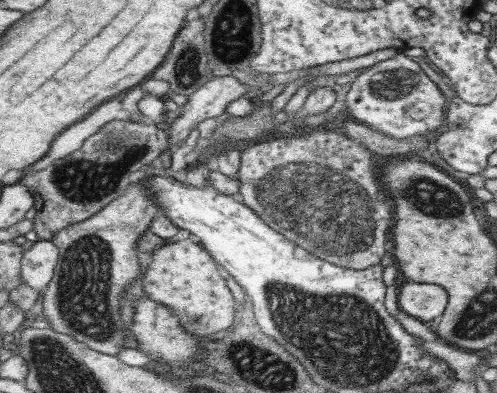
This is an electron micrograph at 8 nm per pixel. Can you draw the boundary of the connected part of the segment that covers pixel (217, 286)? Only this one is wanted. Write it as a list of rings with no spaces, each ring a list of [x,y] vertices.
[[[191,239],[172,240],[156,249],[148,257],[143,276],[146,293],[154,300],[171,306],[183,320],[185,327],[195,335],[212,336],[232,328],[238,320],[236,298],[228,280],[222,276],[224,268],[201,243]]]

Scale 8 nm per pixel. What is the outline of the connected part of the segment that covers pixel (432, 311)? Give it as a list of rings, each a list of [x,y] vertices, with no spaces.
[[[410,284],[402,286],[397,292],[397,304],[401,311],[420,319],[434,323],[446,308],[446,292],[440,286],[432,284]]]

